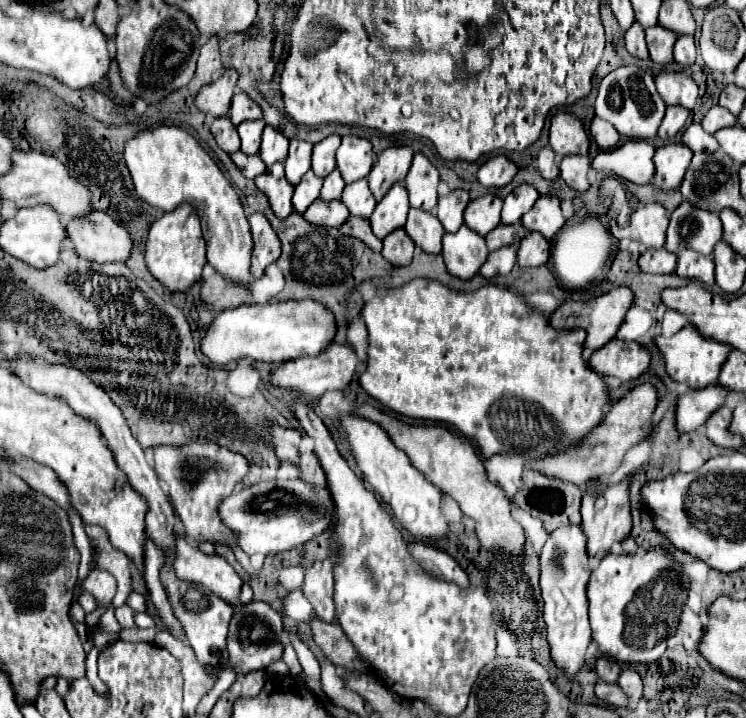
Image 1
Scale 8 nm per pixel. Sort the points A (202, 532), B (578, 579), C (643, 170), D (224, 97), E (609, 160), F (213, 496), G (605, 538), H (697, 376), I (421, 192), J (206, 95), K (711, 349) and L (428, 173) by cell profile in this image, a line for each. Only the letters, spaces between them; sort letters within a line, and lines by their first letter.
A F
B
C E
D J
G
H K
I L

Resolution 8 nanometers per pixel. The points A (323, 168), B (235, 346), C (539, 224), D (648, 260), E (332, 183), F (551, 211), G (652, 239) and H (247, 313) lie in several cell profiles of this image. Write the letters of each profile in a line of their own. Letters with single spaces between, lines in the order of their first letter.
A
B H
C F
D
E
G

